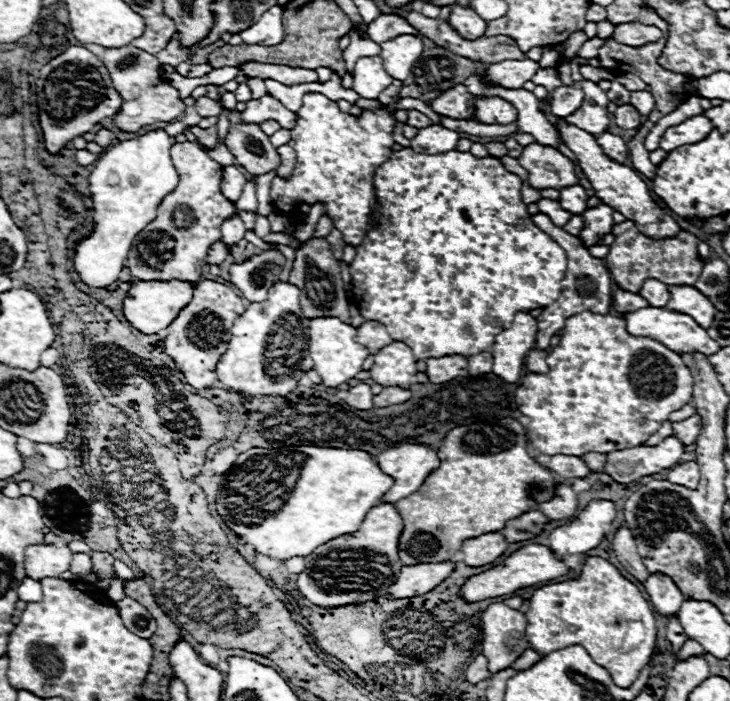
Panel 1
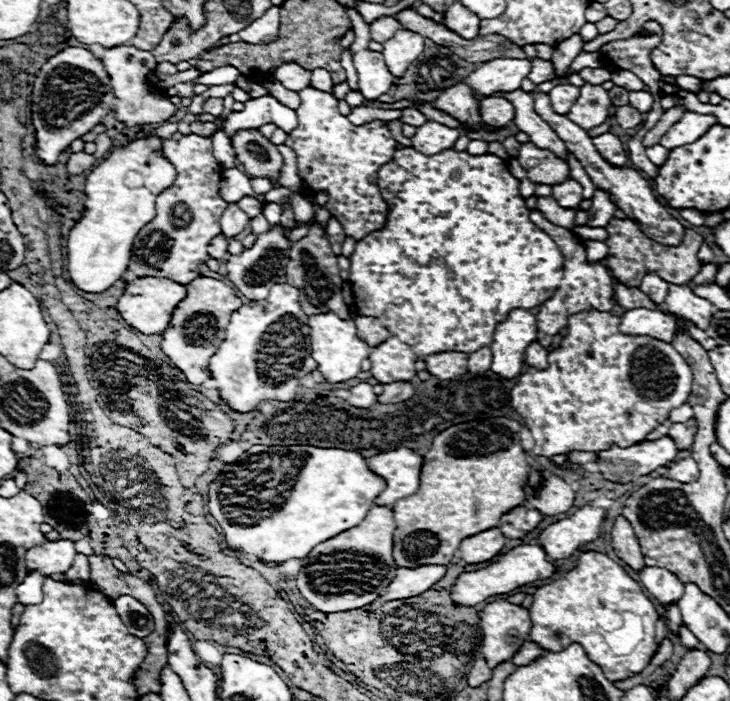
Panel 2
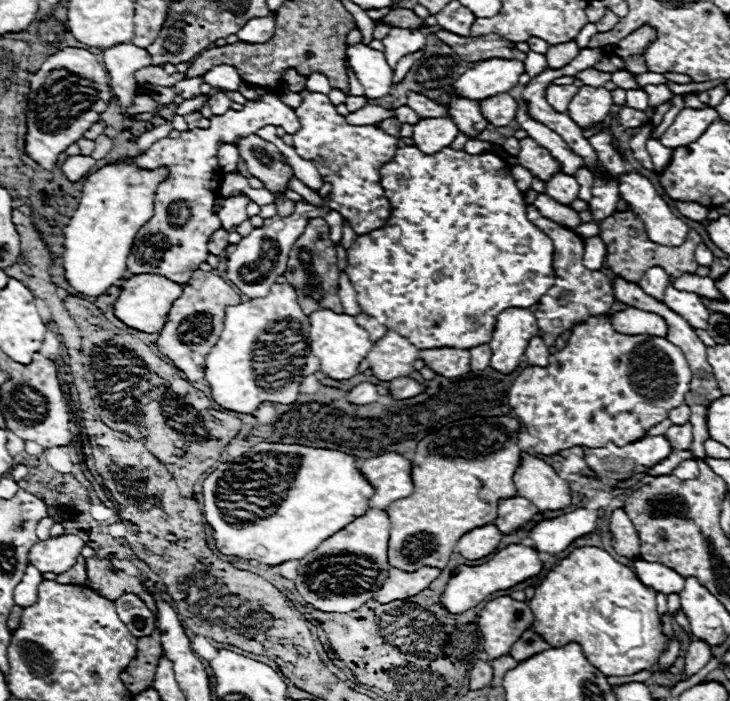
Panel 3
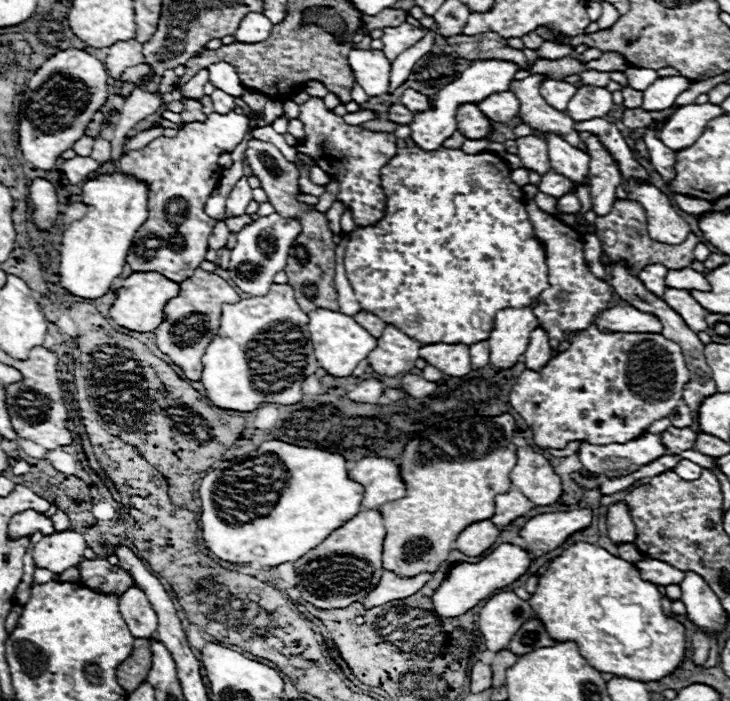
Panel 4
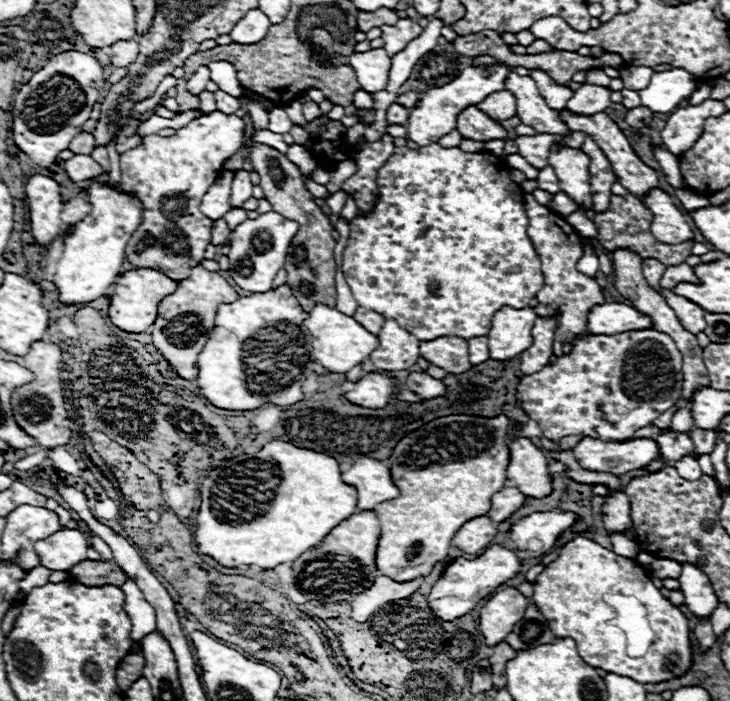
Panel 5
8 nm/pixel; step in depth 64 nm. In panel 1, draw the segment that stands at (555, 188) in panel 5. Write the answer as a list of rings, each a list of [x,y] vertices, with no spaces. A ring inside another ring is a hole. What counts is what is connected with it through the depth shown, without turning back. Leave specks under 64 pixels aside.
[[[580,184],[560,190],[560,206],[572,214],[582,214],[588,208],[586,200],[588,200],[586,190]]]

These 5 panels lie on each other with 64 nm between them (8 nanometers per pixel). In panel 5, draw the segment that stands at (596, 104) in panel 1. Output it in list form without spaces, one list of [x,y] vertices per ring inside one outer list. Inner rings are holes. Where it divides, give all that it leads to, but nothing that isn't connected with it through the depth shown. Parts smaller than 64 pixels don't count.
[[[582,84],[574,96],[568,100],[566,108],[574,114],[592,116],[598,112],[604,112],[612,104],[610,100],[610,88],[596,86],[596,84]]]

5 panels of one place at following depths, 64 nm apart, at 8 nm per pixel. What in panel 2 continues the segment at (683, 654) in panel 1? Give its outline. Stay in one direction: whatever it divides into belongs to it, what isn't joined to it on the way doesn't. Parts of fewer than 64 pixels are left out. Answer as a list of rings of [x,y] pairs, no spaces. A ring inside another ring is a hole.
[[[684,622],[680,624],[680,638],[682,638],[682,644],[684,644],[686,648],[704,648],[704,646],[700,646],[700,642],[696,640],[696,636],[692,636],[692,632],[686,628]]]

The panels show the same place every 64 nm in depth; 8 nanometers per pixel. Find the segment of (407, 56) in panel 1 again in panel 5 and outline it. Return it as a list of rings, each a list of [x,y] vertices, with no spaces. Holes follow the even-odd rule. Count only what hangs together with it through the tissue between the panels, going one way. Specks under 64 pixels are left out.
[[[400,18],[394,26],[382,26],[382,40],[384,40],[384,50],[388,52],[388,56],[398,54],[402,48],[406,48],[406,44],[410,40],[414,40],[418,34],[422,32],[422,28],[418,26],[416,20],[412,18]]]

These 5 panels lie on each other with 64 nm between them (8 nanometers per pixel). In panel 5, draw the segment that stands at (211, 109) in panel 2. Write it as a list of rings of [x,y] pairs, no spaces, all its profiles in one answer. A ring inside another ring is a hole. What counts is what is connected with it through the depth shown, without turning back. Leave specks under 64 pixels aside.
[[[218,90],[216,94],[216,110],[224,112],[224,114],[236,114],[236,110],[242,108],[242,100],[240,98],[234,98],[222,90]]]

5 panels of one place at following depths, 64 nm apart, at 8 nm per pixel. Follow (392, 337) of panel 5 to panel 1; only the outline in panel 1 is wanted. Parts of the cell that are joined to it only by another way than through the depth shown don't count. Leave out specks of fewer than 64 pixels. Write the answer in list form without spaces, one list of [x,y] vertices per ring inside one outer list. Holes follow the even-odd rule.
[[[394,340],[374,354],[370,378],[380,386],[410,388],[416,382],[416,372],[416,358],[412,350],[406,344]]]

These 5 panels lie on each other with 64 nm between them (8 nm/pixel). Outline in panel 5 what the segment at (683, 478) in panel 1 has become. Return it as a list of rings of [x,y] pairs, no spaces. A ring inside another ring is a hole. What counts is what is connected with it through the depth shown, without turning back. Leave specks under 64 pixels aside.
[[[684,456],[680,458],[674,468],[678,470],[678,474],[684,478],[684,480],[698,480],[702,476],[702,470],[698,466],[698,462],[692,458],[692,456]]]

